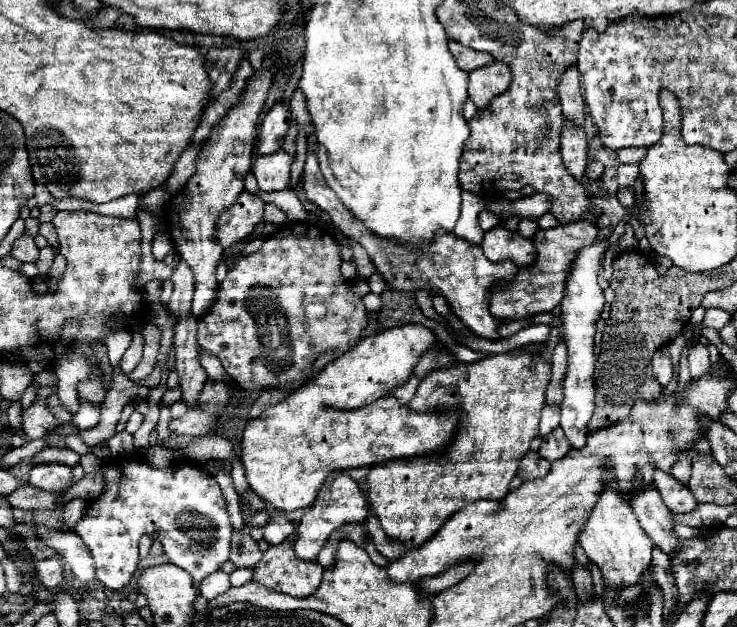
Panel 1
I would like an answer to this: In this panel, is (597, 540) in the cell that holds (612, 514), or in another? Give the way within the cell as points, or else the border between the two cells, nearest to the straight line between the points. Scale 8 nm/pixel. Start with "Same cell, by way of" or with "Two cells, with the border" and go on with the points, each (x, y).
Same cell, by way of (603, 526)

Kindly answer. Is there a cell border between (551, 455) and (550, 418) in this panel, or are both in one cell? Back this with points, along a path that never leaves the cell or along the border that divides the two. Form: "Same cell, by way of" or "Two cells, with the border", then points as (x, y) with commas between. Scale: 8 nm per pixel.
Two cells, with the border (542, 439), (546, 435), (549, 435), (549, 432), (552, 432), (554, 429), (556, 429), (556, 427), (559, 426)

